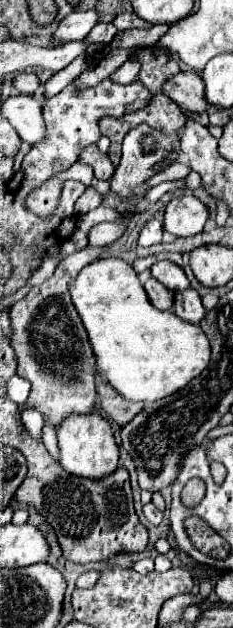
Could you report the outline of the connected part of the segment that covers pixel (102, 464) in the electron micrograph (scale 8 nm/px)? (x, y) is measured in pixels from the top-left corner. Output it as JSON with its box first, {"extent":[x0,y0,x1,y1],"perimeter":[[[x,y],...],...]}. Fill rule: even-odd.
{"extent":[57,412,119,478],"perimeter":[[[97,412],[89,414],[69,414],[61,420],[57,430],[57,444],[59,444],[59,464],[69,472],[83,478],[103,478],[105,474],[111,474],[117,470],[119,460],[119,448],[113,438],[113,430]]]}

